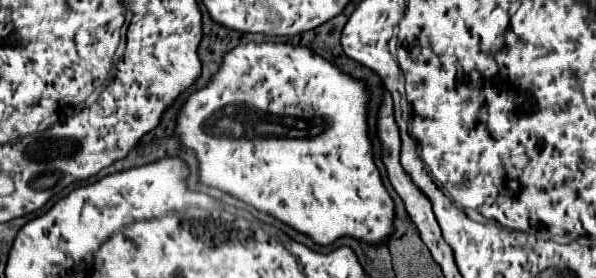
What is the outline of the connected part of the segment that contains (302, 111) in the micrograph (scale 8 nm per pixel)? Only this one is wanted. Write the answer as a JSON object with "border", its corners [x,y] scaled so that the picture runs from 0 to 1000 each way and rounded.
{"border":[[[414,155],[414,162],[401,162],[391,183],[384,183],[367,263],[361,263],[354,277],[351,306],[334,320],[331,335],[324,335],[314,356],[307,399],[297,428],[297,486],[304,493],[304,514],[310,514],[310,529],[317,529],[331,550],[337,658],[344,658],[351,673],[364,673],[371,687],[381,687],[381,694],[394,701],[398,716],[404,709],[404,723],[414,723],[428,752],[445,759],[445,766],[465,781],[468,795],[488,809],[492,824],[518,845],[535,881],[552,881],[565,853],[576,853],[576,845],[586,845],[596,860],[612,860],[616,874],[639,874],[659,831],[659,716],[649,701],[649,687],[639,658],[636,608],[626,586],[622,507],[616,493],[612,306],[606,291],[579,270],[562,234],[555,234],[552,219],[545,219],[539,198],[525,191],[515,169],[492,169],[492,162],[478,162],[478,155]]]}

